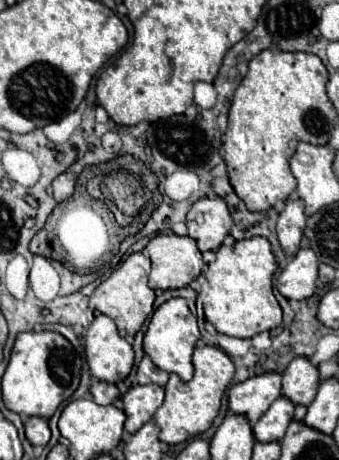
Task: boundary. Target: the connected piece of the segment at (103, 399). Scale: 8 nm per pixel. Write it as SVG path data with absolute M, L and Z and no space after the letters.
M92 380L90 394L92 394L94 402L96 402L96 404L102 404L102 406L112 404L112 402L120 396L120 392L118 392L118 388L116 388L114 384L102 382L102 380Z

